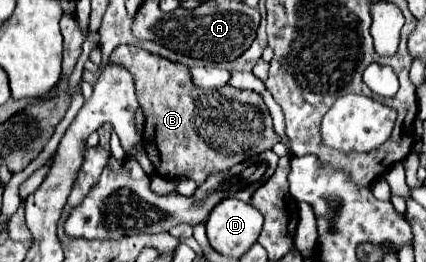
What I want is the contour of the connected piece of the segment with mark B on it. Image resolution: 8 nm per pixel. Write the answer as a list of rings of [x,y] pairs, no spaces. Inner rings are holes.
[[[128,44],[118,46],[112,52],[110,62],[126,66],[136,80],[136,96],[146,114],[144,148],[150,154],[150,161],[156,174],[162,178],[168,178],[168,180],[190,178],[200,186],[202,182],[206,182],[206,176],[212,176],[214,172],[224,172],[232,168],[234,164],[240,164],[242,160],[248,160],[250,156],[270,150],[276,142],[280,142],[280,136],[276,134],[272,126],[270,112],[258,92],[238,90],[232,86],[222,86],[222,88],[212,88],[212,90],[198,88],[192,84],[192,78],[184,64],[170,62],[138,46],[128,46]]]

